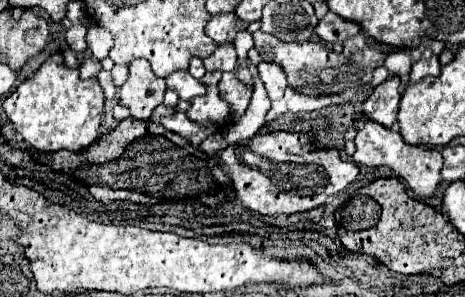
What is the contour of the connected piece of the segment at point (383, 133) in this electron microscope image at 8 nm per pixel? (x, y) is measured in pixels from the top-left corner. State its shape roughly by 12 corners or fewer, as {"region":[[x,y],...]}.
{"region":[[375,121],[355,137],[353,161],[389,167],[419,197],[433,197],[443,157]]}

